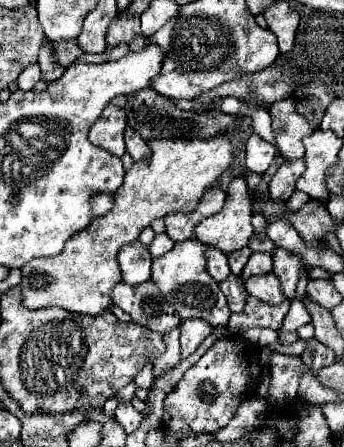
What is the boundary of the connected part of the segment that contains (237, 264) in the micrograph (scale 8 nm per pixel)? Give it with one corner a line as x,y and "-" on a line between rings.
243,247
243,249
233,251
233,253
229,253
229,255
227,255
227,259
229,259
229,267
231,267
233,275
239,275
239,273
243,271
243,267
245,267
247,259
251,257
251,253
253,253
253,251
251,251
249,247

